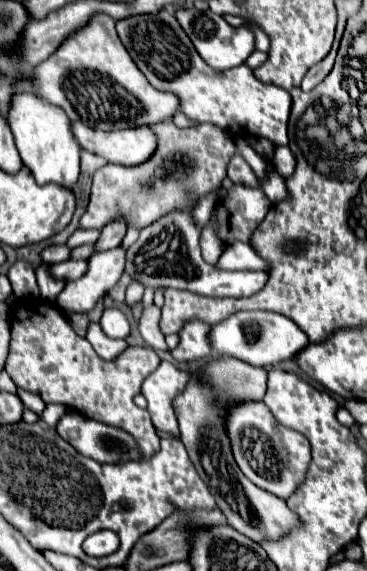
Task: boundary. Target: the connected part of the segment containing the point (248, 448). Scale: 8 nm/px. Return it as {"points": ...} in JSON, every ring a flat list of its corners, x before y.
{"points":[[246,402,234,406,228,416,228,436,240,470,250,482,260,486,262,490,286,500,304,480,304,474,310,464,308,440,300,432,294,432,284,426,280,428,270,416,270,410,264,402]]}

